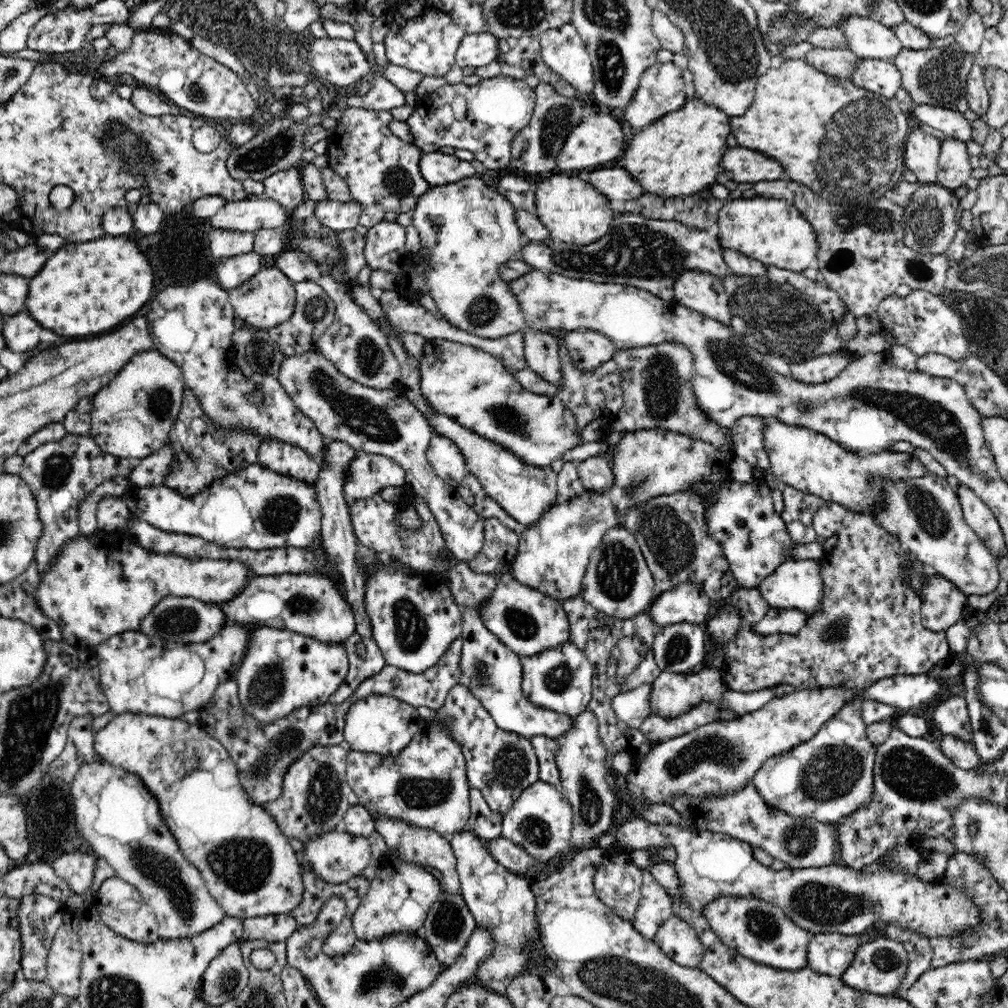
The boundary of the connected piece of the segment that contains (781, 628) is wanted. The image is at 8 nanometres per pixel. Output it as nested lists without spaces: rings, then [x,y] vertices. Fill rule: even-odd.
[[[771,607],[768,614],[755,624],[754,630],[762,634],[797,635],[808,619],[806,613],[800,610],[784,610]]]

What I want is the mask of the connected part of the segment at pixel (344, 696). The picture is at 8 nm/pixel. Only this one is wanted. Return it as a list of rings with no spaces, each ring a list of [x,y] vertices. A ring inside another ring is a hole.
[[[355,632],[343,640],[342,644],[348,655],[349,668],[344,682],[329,697],[332,704],[344,703],[352,696],[360,682],[364,682],[372,674],[378,674],[387,665],[380,647],[373,638],[363,637]]]

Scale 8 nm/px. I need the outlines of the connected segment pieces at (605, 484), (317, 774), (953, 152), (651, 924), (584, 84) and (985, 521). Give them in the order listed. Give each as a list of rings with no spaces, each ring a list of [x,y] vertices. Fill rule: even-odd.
[[[600,455],[580,462],[577,469],[585,491],[606,494],[614,486],[612,469]]]
[[[314,744],[304,750],[284,772],[282,794],[276,800],[262,802],[260,807],[272,815],[286,838],[306,842],[314,834],[340,829],[344,814],[353,803],[353,794],[345,778],[349,749],[342,744]]]
[[[953,137],[941,142],[935,184],[950,190],[956,190],[965,184],[973,170],[968,160],[970,158],[965,142],[960,142]]]
[[[643,871],[641,898],[635,916],[630,920],[633,928],[647,940],[655,942],[658,930],[673,916],[673,905],[666,889],[658,884],[652,873]]]
[[[569,23],[558,26],[558,28],[550,28],[543,32],[538,39],[543,61],[551,70],[562,76],[562,79],[566,80],[575,89],[575,92],[593,92],[592,61],[588,49],[585,47],[584,41],[574,25]]]
[[[959,485],[956,493],[964,520],[990,549],[990,553],[996,558],[1007,554],[1002,529],[990,508],[966,485]]]

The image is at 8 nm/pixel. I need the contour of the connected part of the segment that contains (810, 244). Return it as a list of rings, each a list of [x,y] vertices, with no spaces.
[[[740,197],[728,200],[720,209],[719,243],[758,260],[765,265],[777,266],[802,273],[817,260],[818,239],[812,224],[804,214],[787,200],[760,197]]]

